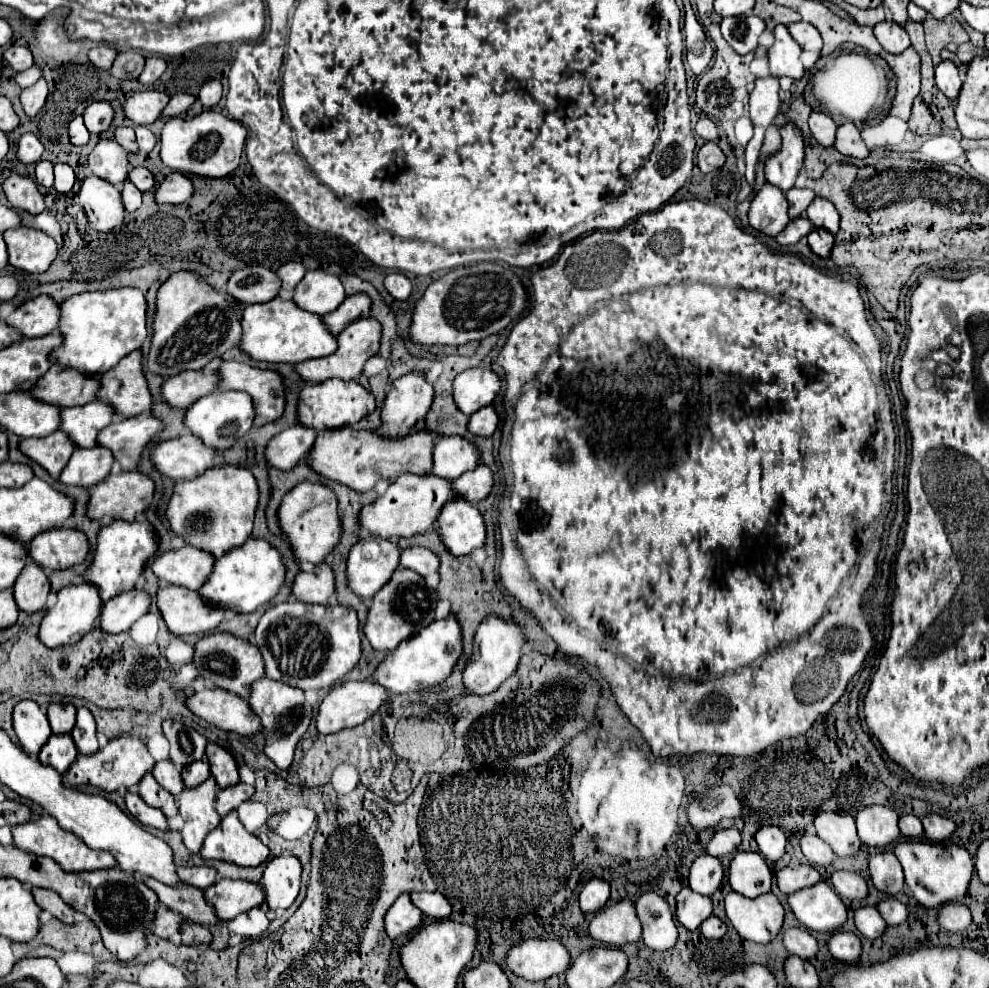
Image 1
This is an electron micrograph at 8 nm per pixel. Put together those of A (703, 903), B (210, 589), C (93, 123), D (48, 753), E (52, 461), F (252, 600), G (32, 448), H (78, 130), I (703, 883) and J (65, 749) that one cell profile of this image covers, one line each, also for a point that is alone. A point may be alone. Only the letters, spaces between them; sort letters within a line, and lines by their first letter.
A
B F
C
D J
E G
H
I

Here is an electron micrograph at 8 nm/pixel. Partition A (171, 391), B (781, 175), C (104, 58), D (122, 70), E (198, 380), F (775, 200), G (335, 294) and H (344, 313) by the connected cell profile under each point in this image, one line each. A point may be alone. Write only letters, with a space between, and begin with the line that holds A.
A E
B
C
D
F
G
H

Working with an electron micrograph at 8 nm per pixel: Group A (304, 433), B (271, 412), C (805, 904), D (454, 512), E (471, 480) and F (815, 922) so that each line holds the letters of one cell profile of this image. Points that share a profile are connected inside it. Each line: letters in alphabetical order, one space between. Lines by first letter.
A
B
C F
D
E

